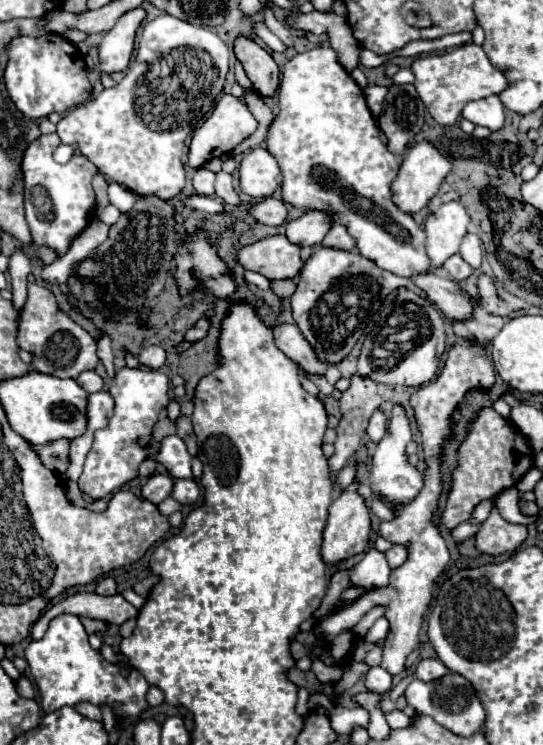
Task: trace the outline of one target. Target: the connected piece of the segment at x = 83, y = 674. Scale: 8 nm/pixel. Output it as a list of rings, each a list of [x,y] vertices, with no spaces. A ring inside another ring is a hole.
[[[59,615],[55,619],[51,619],[49,623],[49,629],[45,631],[45,635],[37,641],[31,641],[25,649],[25,659],[29,663],[29,669],[31,669],[31,675],[35,679],[35,685],[39,689],[39,695],[41,695],[41,707],[45,713],[53,713],[65,705],[69,707],[75,707],[77,703],[83,703],[83,701],[89,701],[97,707],[111,707],[115,719],[117,719],[117,727],[119,729],[127,729],[135,723],[135,719],[147,709],[147,689],[149,689],[149,683],[141,677],[141,673],[137,671],[121,671],[119,665],[115,663],[109,663],[103,659],[103,655],[93,649],[87,641],[87,633],[79,621],[77,615]]]

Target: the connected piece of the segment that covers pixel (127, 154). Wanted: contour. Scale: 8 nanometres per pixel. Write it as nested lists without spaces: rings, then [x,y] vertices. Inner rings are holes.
[[[159,15],[157,19],[145,23],[137,47],[137,59],[133,65],[129,65],[125,77],[115,87],[103,89],[99,97],[67,111],[57,123],[57,135],[65,145],[75,143],[107,181],[121,183],[135,193],[173,199],[185,187],[185,171],[181,159],[185,139],[213,109],[217,95],[225,87],[227,71],[229,49],[213,31],[191,25],[173,15]]]

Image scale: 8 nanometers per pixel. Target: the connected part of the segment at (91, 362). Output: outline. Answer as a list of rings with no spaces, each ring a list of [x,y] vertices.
[[[37,283],[29,285],[27,301],[19,311],[17,345],[35,357],[33,359],[35,371],[49,373],[63,379],[65,377],[77,379],[83,371],[91,371],[99,363],[97,345],[93,337],[79,323],[75,323],[65,311],[59,309],[55,295],[47,287]]]

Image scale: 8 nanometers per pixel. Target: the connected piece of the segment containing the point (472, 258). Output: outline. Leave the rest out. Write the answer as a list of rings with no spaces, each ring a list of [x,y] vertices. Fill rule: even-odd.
[[[467,233],[467,235],[463,237],[459,255],[465,257],[465,261],[467,261],[473,269],[479,269],[481,259],[483,259],[483,247],[481,247],[481,239],[479,239],[477,233]]]

